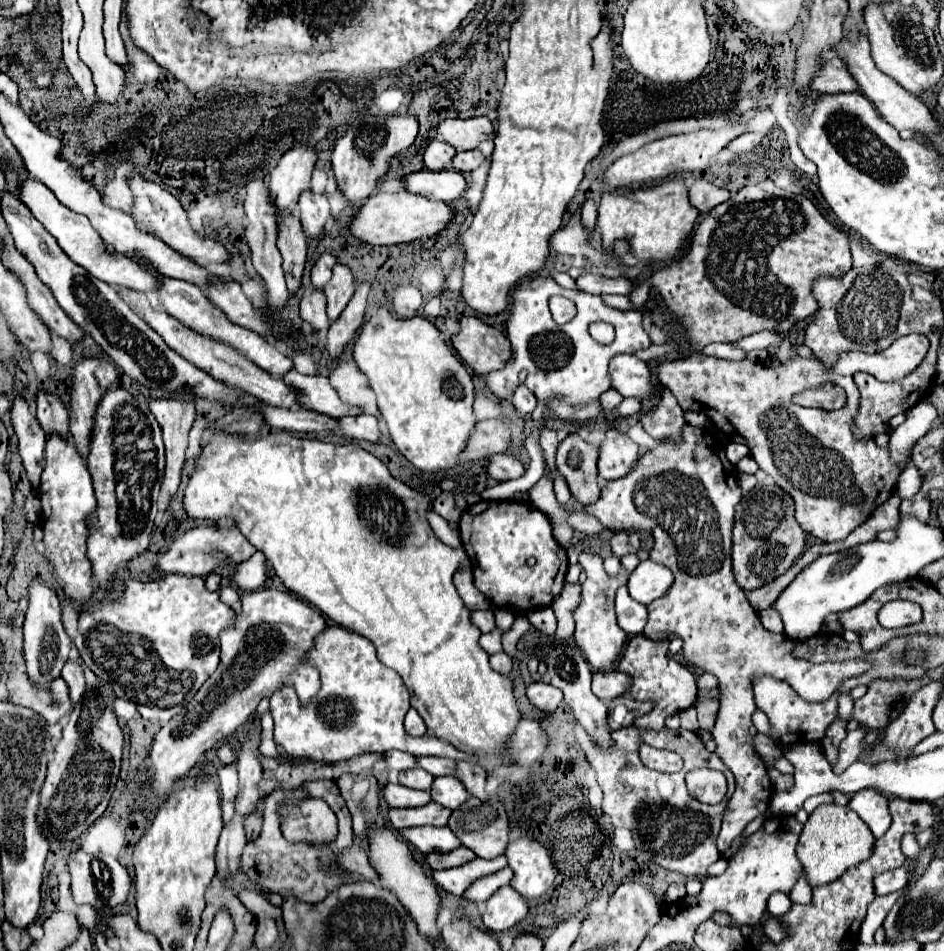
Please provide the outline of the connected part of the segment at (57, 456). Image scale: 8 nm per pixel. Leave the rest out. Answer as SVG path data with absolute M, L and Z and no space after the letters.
M72 435L68 441L64 437L46 437L46 463L40 483L40 501L42 501L42 531L46 559L54 565L54 575L64 589L64 595L84 605L90 601L92 589L92 563L86 555L86 537L88 537L88 515L96 509L96 497L92 489L92 479L86 467L86 459L80 457Z

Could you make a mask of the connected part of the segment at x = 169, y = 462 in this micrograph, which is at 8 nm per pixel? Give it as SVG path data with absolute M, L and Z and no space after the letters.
M150 397L148 405L162 427L162 437L166 445L166 469L164 469L162 491L174 495L180 485L180 469L184 465L188 431L196 415L194 401L182 401L178 397L172 399Z

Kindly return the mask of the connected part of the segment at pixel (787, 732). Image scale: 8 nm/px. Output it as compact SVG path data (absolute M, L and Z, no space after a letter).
M759 676L753 679L754 701L758 709L762 709L772 725L772 739L782 745L806 743L806 741L822 741L828 725L838 715L838 699L826 699L822 703L804 701L792 687L784 681L772 676Z

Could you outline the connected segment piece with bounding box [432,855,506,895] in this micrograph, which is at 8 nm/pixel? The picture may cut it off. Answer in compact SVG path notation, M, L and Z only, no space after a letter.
M500 855L496 859L474 859L462 867L454 867L454 869L444 869L444 871L434 871L432 879L446 891L454 893L454 895L464 895L466 889L480 877L492 875L500 869L506 867L506 857Z

